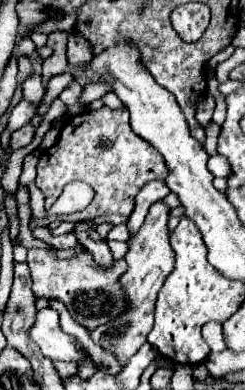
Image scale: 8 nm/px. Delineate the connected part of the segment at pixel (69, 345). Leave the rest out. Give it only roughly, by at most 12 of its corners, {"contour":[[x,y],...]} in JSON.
{"contour":[[51,307],[37,311],[29,339],[49,359],[79,361],[85,351],[61,331]]}

